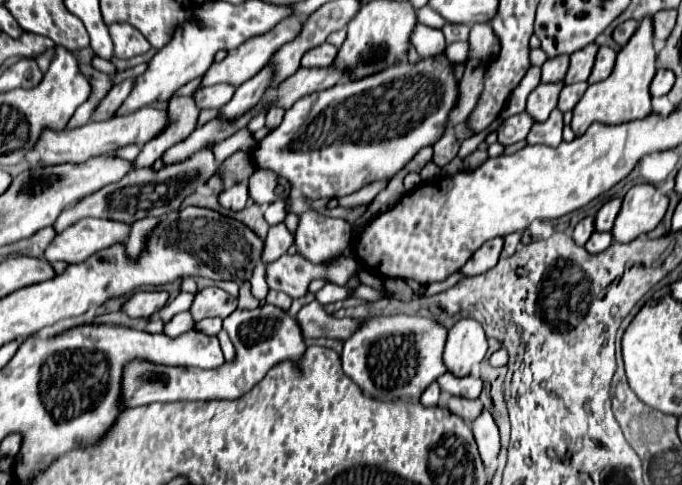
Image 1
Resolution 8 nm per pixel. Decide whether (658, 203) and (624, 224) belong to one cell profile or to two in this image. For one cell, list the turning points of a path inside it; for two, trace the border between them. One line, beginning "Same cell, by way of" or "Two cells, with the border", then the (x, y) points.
Same cell, by way of (642, 210)

